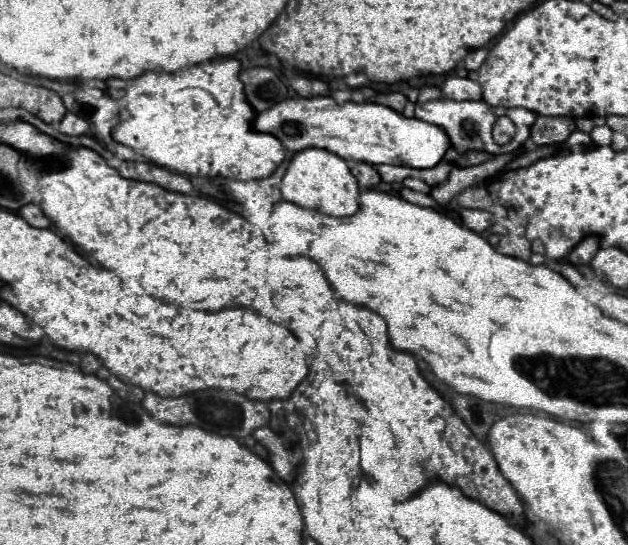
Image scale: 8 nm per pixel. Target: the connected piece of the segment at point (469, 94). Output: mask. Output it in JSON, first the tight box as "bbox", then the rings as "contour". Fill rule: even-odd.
{"bbox":[443,75,483,100],"contour":[[[449,75],[443,84],[443,96],[451,100],[481,100],[483,90],[471,78]]]}

